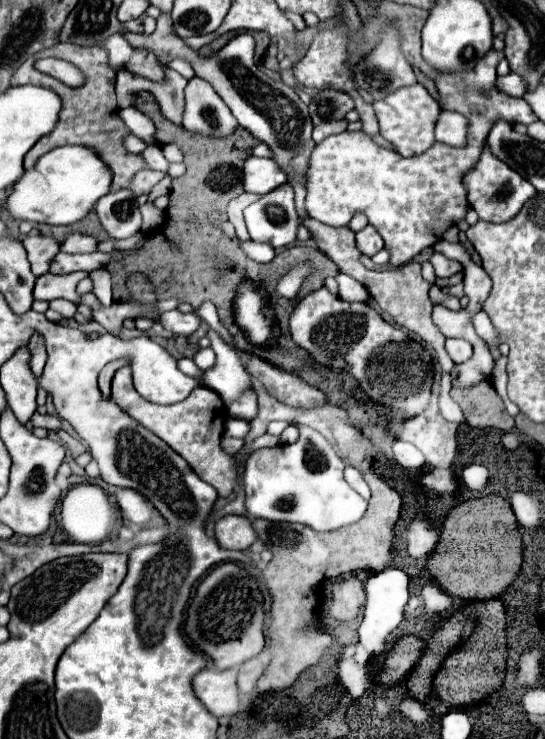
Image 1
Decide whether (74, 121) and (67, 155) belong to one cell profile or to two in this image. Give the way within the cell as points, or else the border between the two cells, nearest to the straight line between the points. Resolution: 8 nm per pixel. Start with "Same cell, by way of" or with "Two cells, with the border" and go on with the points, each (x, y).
Two cells, with the border (25, 170), (33, 168), (34, 164), (44, 154), (56, 148), (65, 145), (85, 146), (97, 152), (100, 160), (110, 169), (112, 173), (111, 191)

